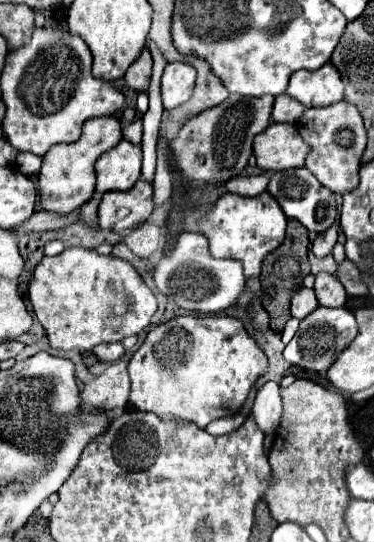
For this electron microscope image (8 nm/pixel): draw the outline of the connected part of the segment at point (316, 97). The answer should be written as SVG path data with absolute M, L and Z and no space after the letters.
M327 62L315 72L295 72L289 80L287 94L306 108L331 106L343 100L343 82L337 68Z

